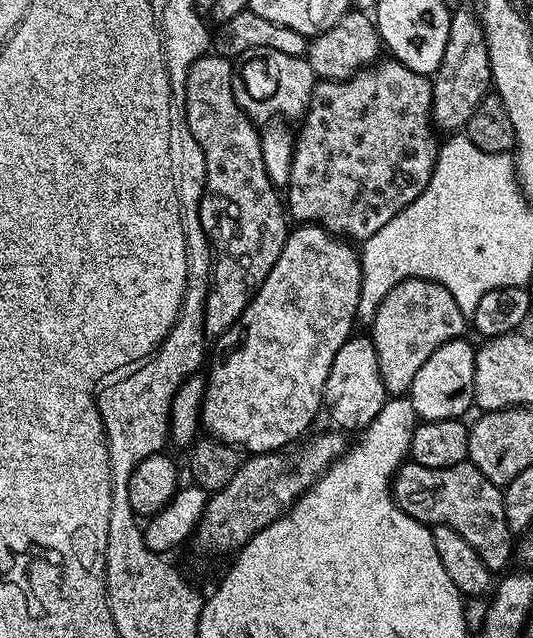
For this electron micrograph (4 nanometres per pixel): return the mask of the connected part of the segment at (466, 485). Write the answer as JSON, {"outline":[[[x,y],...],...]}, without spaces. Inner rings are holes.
{"outline":[[[406,461],[395,471],[392,480],[394,503],[401,511],[427,525],[448,525],[448,529],[456,529],[456,533],[476,549],[480,561],[484,561],[492,573],[507,570],[506,562],[511,562],[516,542],[508,529],[508,521],[504,521],[502,492],[503,488],[488,481],[488,477],[468,461],[448,469],[428,469]]]}

